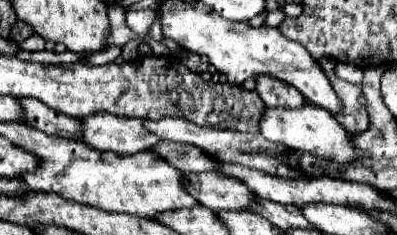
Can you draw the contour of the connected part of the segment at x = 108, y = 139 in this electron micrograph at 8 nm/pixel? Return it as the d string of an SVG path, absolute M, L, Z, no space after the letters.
M88 115L84 123L86 145L98 151L112 151L118 155L134 155L152 149L160 139L146 131L140 119L120 119L118 115Z

